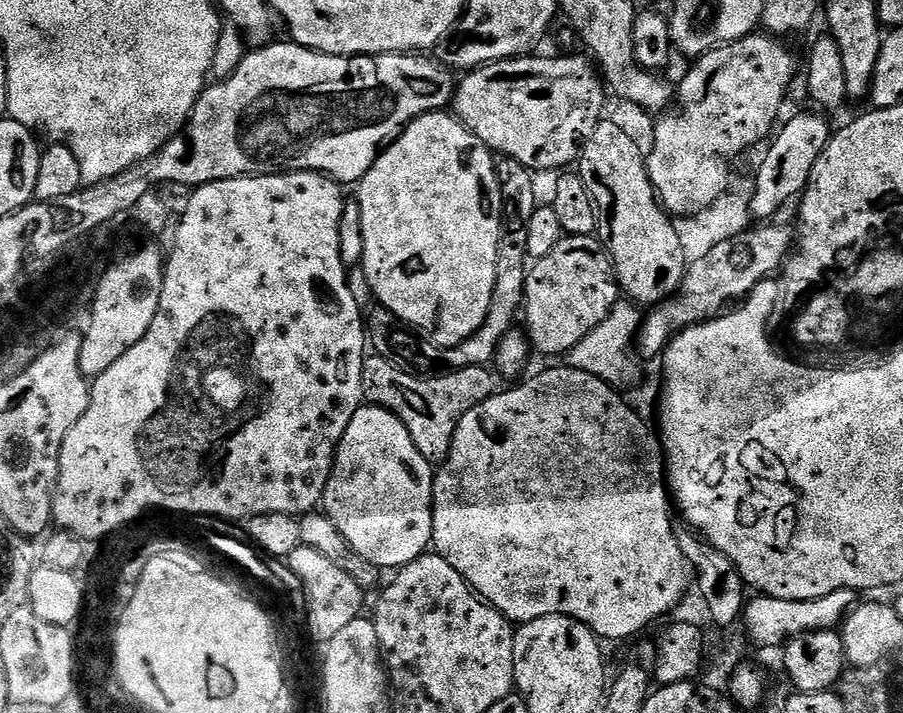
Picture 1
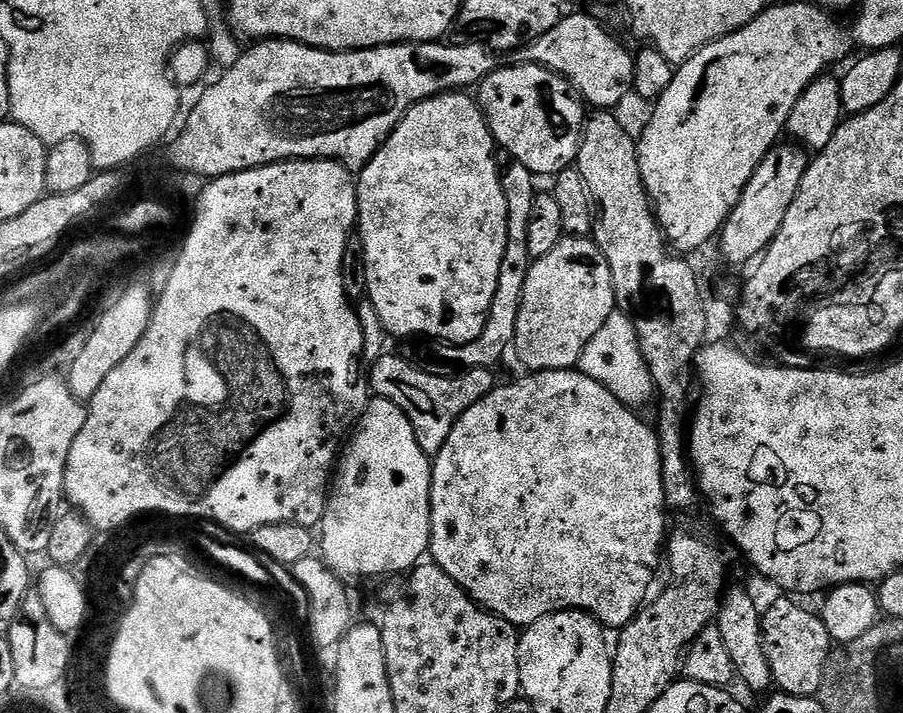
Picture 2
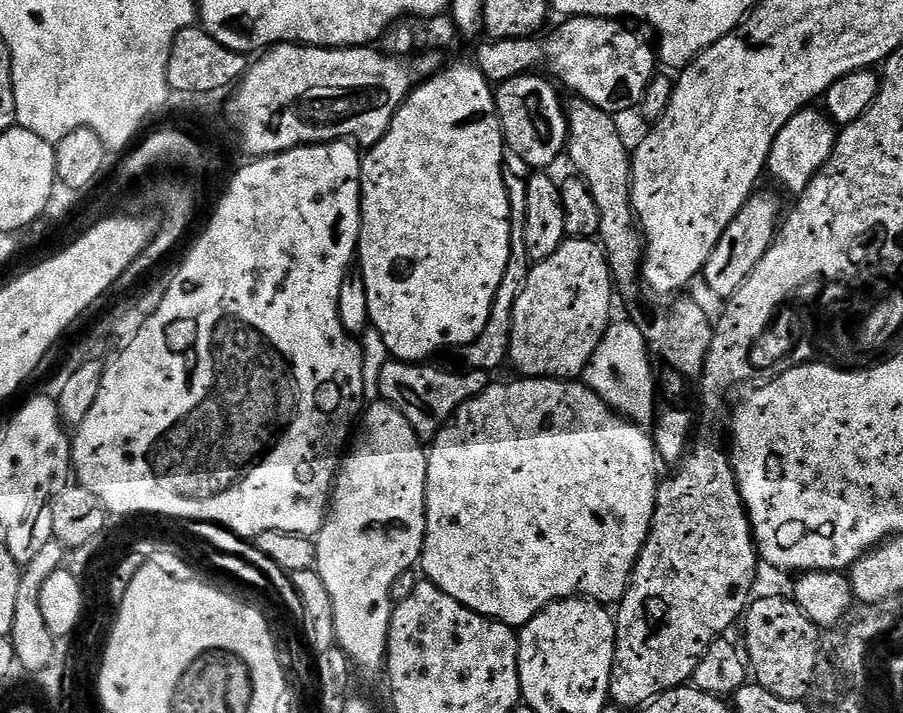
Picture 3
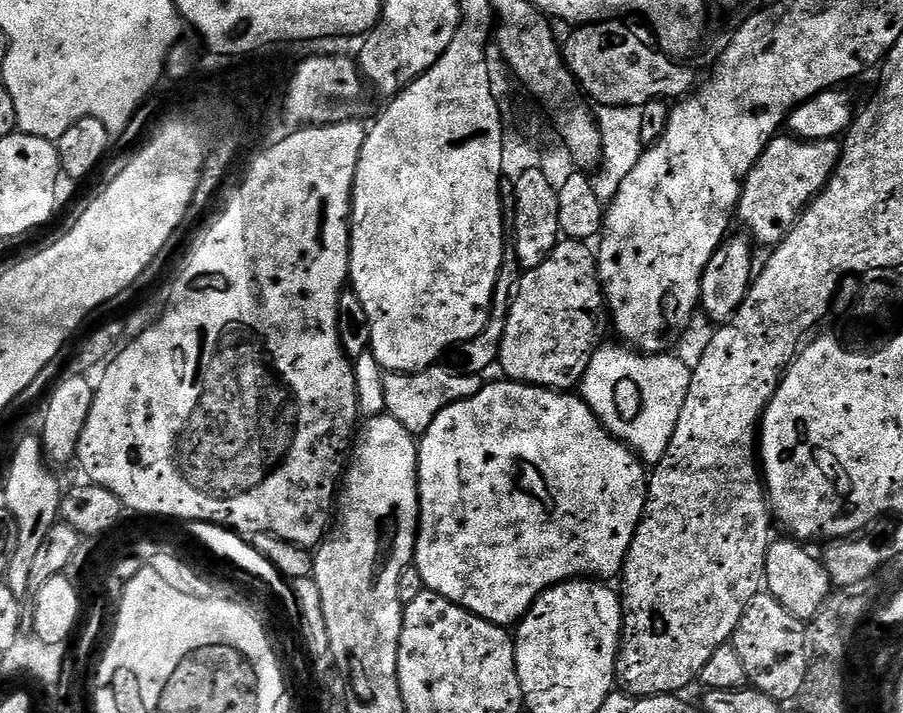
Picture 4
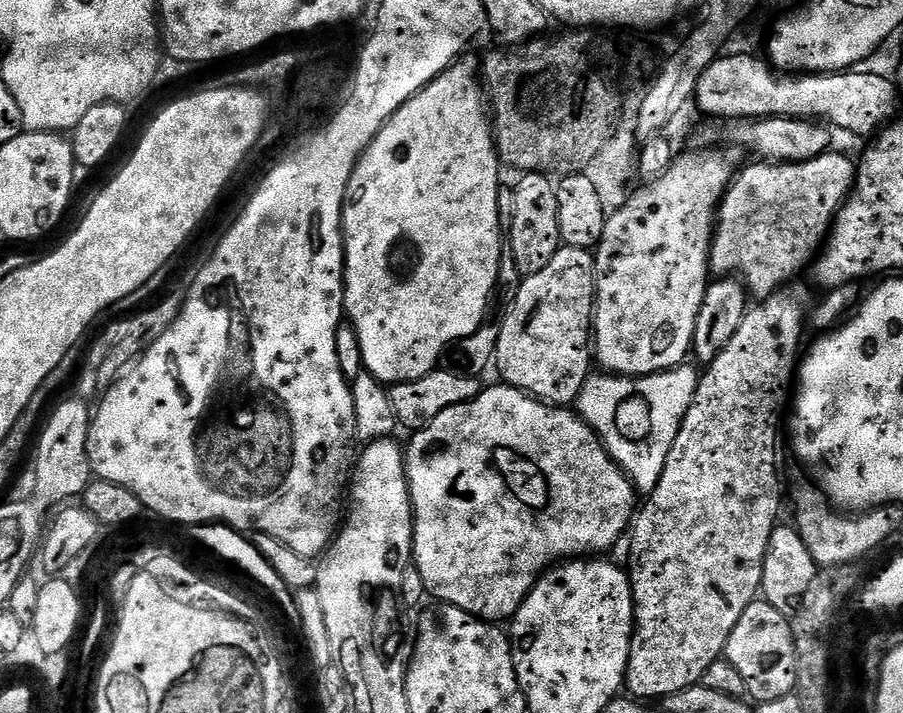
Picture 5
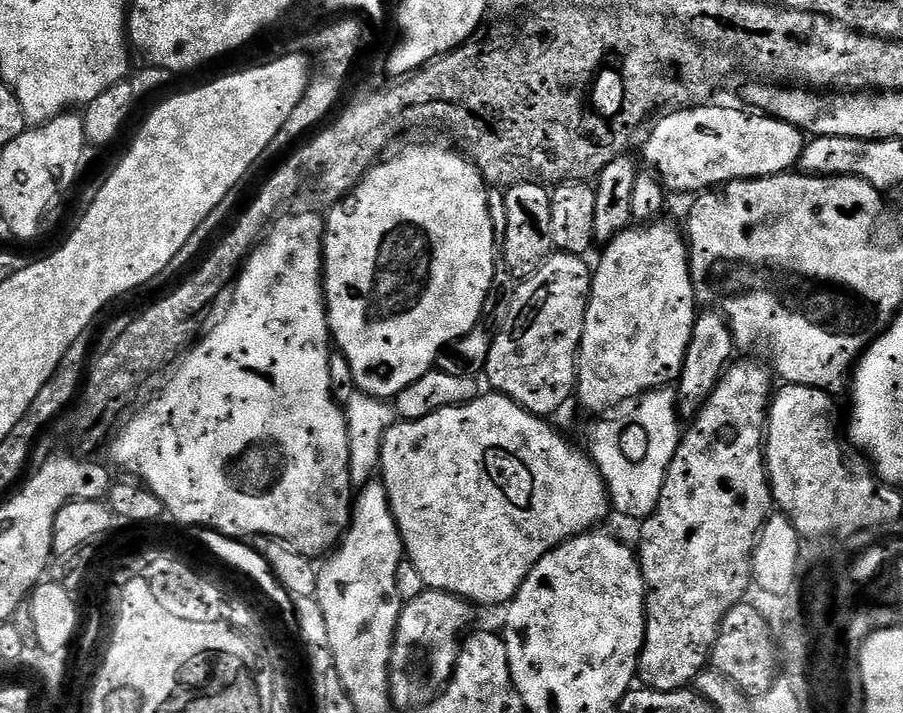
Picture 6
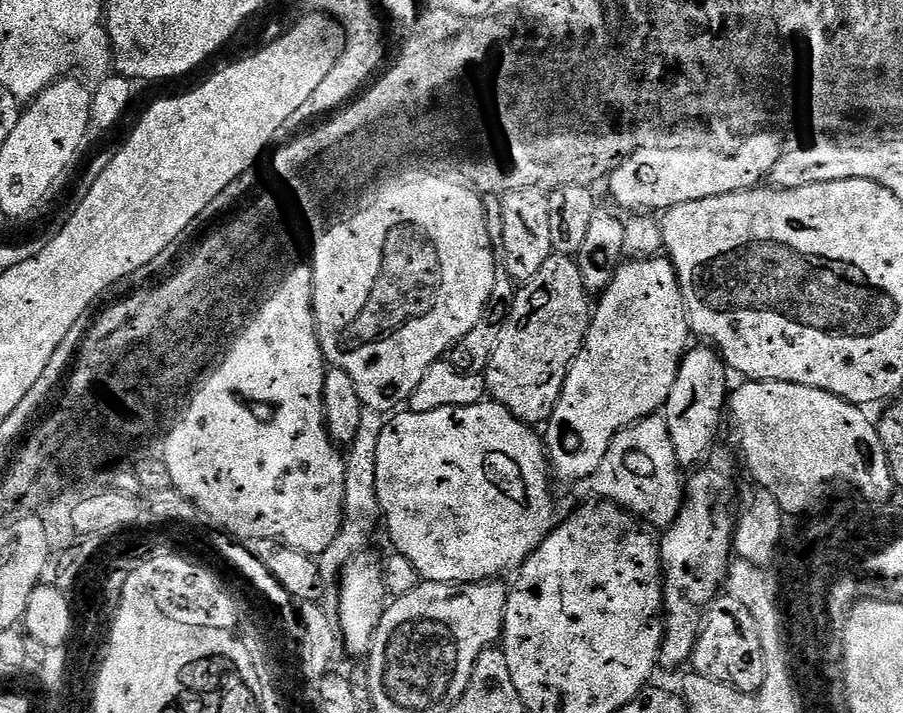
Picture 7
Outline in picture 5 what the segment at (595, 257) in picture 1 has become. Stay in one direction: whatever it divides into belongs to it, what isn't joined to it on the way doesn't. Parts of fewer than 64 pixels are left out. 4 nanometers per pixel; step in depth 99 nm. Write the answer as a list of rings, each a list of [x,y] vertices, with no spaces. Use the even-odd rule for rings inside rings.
[[[561,246],[550,258],[549,264],[543,270],[538,270],[538,274],[523,277],[515,289],[516,297],[512,300],[512,305],[508,308],[508,313],[504,316],[504,321],[499,321],[498,342],[496,343],[496,355],[494,357],[494,368],[500,371],[499,379],[510,388],[516,388],[519,392],[526,392],[529,396],[544,401],[545,404],[553,406],[571,405],[580,396],[582,386],[588,380],[594,368],[594,317],[596,315],[596,261],[593,253],[587,248],[565,248]]]

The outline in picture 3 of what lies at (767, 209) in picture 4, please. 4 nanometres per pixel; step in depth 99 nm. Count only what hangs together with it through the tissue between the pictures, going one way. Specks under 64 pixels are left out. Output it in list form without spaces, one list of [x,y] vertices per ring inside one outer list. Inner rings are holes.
[[[809,106],[794,114],[794,118],[790,118],[790,122],[786,122],[782,130],[778,130],[774,146],[768,155],[766,172],[769,177],[772,175],[773,182],[777,184],[775,187],[785,188],[790,194],[789,197],[801,196],[814,174],[818,174],[818,170],[822,170],[824,163],[830,158],[837,135],[837,125],[833,124],[828,113],[819,107]]]

